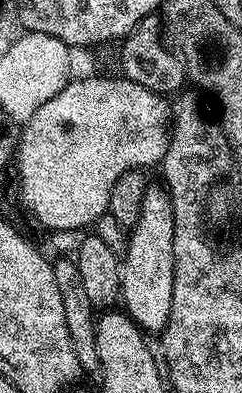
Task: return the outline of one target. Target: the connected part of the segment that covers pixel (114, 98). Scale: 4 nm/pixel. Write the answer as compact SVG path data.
M98 74L84 80L71 80L61 90L60 93L54 94L53 98L45 102L29 120L22 125L21 135L19 137L19 150L17 153L17 172L19 168L19 182L23 186L23 200L31 207L31 212L44 224L45 227L51 228L52 233L59 231L73 231L75 229L90 229L92 225L104 213L109 206L109 194L113 190L113 182L121 178L130 170L147 170L150 164L158 165L163 159L165 151L165 140L170 139L171 129L165 126L163 128L163 100L160 93L149 90L145 86L137 86L137 82L124 78L122 75L104 76Z

